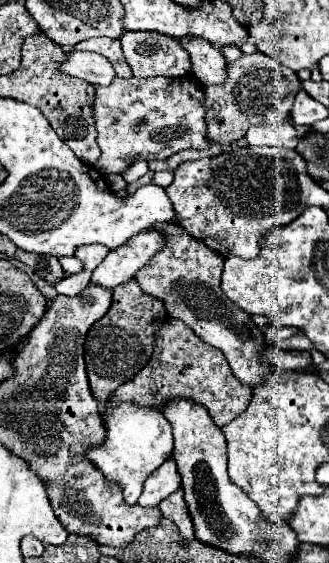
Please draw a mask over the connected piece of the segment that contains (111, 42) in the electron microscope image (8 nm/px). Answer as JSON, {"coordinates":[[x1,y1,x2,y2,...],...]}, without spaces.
{"coordinates":[[90,38,90,40,82,40,74,46,74,50,88,50,88,52,98,52,102,54,104,58,110,60,110,64,114,66,116,74,120,78,130,78,132,72,130,72,130,66,126,64,124,60,124,54,122,54,122,48,120,48,120,40,114,40,114,38]]}

